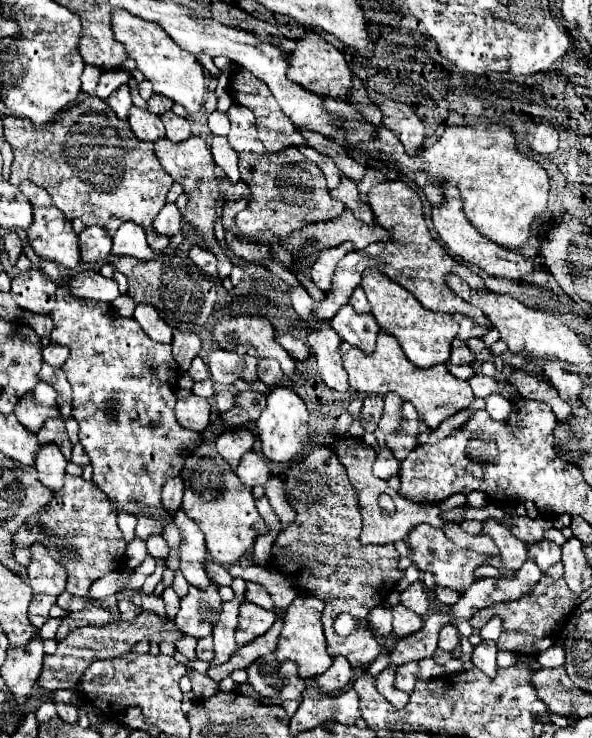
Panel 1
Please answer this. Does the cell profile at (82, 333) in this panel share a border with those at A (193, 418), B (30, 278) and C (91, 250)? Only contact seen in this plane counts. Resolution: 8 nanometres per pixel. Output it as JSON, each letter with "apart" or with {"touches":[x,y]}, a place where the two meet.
{"A":{"touches":[179,423]},"B":{"touches":[55,299]},"C":"apart"}

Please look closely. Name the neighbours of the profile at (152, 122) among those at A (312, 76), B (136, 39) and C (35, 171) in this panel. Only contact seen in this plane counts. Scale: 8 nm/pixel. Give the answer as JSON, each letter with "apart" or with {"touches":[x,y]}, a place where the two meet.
{"A":"apart","B":"apart","C":{"touches":[135,134]}}

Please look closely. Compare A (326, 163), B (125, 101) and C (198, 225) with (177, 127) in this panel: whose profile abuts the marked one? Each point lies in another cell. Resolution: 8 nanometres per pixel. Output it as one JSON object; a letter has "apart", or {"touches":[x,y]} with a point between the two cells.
{"A":"apart","B":"apart","C":{"touches":[176,141]}}

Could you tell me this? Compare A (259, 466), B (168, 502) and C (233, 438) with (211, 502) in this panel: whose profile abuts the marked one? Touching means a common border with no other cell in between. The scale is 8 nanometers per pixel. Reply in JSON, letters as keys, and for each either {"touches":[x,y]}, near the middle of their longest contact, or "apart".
{"A":{"touches":[241,480]},"B":{"touches":[183,490]},"C":{"touches":[222,457]}}

